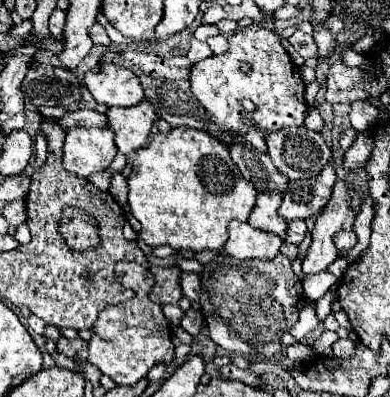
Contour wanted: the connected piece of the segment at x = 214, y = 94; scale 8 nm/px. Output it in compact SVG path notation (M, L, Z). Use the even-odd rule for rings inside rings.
M242 28L228 38L228 43L226 54L210 56L190 68L190 88L198 102L204 106L208 118L204 130L228 146L240 138L254 146L258 152L266 152L264 136L268 132L280 130L284 126L300 126L304 122L308 110L304 102L304 82L298 68L294 70L288 52L282 48L280 38L274 32L266 28ZM242 62L252 66L248 74L240 72ZM240 98L254 102L256 108L250 112L250 118L258 124L258 128L244 126L248 112L240 106Z

